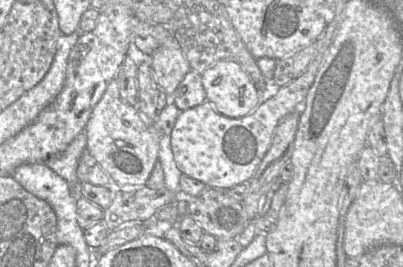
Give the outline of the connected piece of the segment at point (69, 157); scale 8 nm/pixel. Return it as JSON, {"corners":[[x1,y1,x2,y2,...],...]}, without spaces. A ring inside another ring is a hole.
{"corners":[[83,130,64,151,49,157,44,162,50,169,70,184,71,192,76,199,76,203,81,196,81,183,77,178,77,167,82,156,86,153,86,149,87,135,86,130]]}

